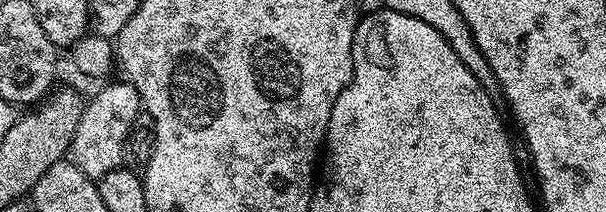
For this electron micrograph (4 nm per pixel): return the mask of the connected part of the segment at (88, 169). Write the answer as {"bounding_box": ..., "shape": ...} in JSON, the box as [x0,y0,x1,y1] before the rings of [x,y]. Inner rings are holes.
{"bounding_box":[70,82,141,182],"shape":[[[129,82],[107,84],[92,100],[83,105],[81,122],[77,122],[75,137],[71,143],[70,159],[86,176],[98,182],[109,170],[123,164],[125,138],[140,119],[141,101],[137,90]]]}

